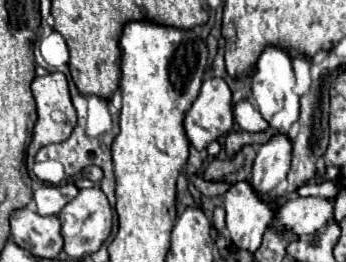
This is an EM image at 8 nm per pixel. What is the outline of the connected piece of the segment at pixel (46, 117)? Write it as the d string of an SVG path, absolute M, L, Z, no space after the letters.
M53 72L53 74L45 74L45 76L37 76L31 84L31 92L37 104L37 122L33 126L33 136L31 136L31 144L27 150L27 162L29 162L29 172L33 168L33 158L39 152L39 148L51 144L51 142L61 142L69 136L69 132L73 130L75 122L77 122L77 114L75 108L71 104L71 96L69 96L69 88L67 88L67 78L61 72Z

